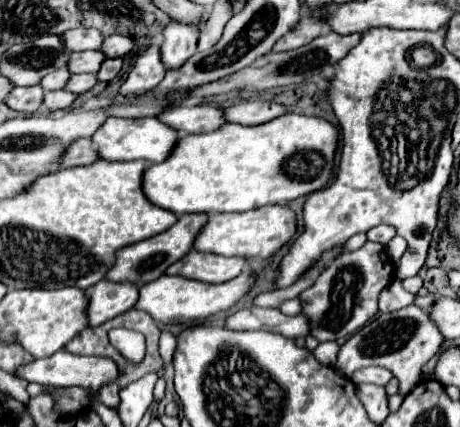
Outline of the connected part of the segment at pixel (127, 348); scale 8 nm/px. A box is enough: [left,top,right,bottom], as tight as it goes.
[110,328,144,364]

